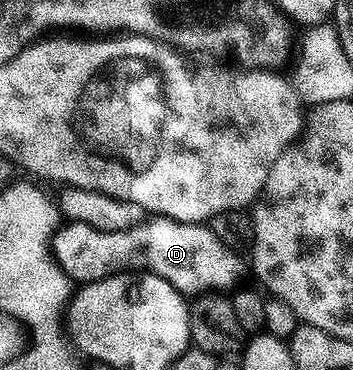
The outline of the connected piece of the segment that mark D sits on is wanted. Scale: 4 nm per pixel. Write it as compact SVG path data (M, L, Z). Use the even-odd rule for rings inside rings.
M164 217L150 218L139 226L119 233L107 233L91 225L66 222L53 232L51 255L61 271L77 285L94 283L122 273L150 271L166 279L186 297L212 291L224 292L232 288L241 275L242 256L223 245L223 241L215 237L212 226L176 223Z

